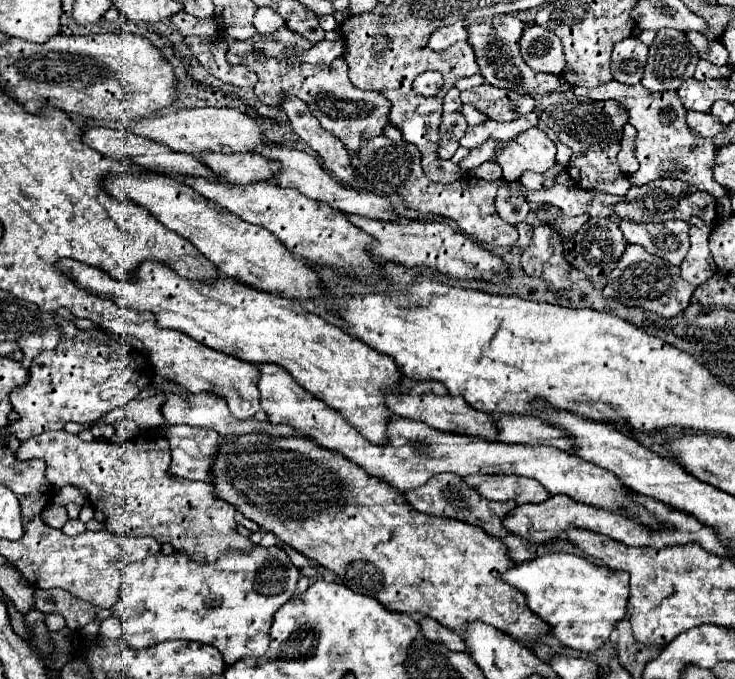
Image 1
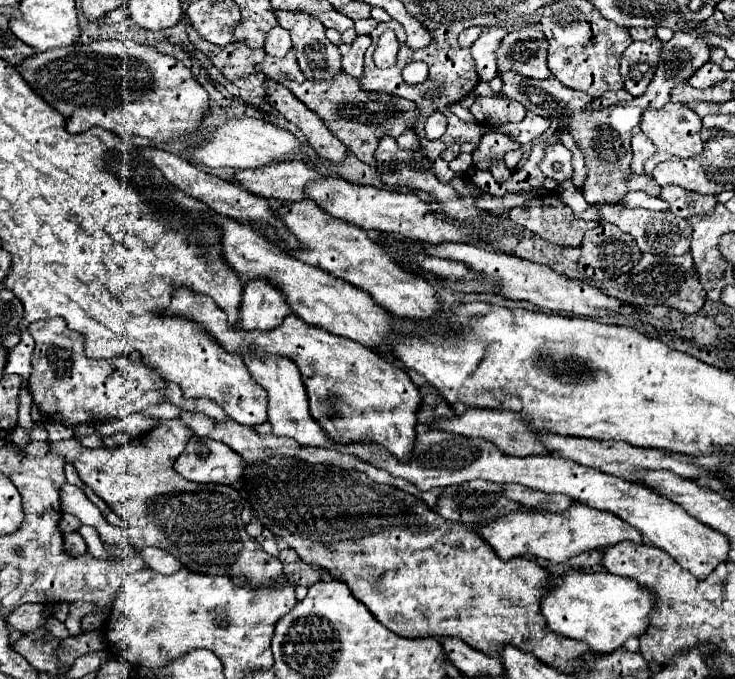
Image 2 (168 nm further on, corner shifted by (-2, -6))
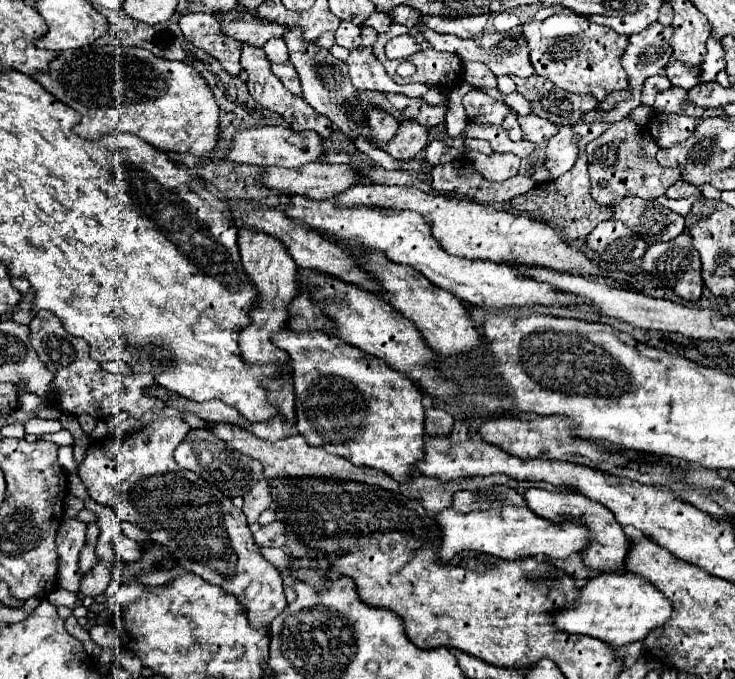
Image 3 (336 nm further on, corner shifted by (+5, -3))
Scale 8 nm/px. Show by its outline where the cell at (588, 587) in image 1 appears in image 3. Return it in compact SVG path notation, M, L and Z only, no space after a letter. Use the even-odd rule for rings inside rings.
M600 573L592 577L580 593L580 601L576 601L574 607L566 607L552 615L554 625L558 629L562 627L566 633L596 637L610 643L612 647L622 647L646 639L652 629L666 623L666 619L672 615L672 603L650 581L634 573Z

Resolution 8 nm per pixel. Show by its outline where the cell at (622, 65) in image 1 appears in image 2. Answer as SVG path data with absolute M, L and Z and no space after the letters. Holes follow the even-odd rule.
M657 38L645 42L633 42L621 56L621 78L625 80L625 90L633 96L641 96L653 78L659 62L661 42Z

